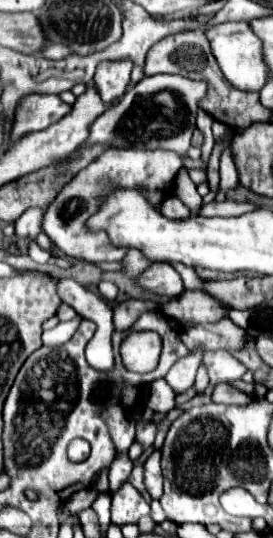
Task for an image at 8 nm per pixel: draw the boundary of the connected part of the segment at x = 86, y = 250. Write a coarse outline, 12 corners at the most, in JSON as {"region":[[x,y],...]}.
{"region":[[106,150],[46,208],[42,230],[66,256],[118,262],[90,232],[108,186],[160,208],[182,162],[164,150]]}

